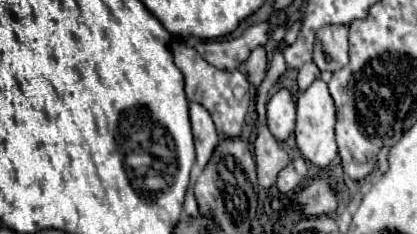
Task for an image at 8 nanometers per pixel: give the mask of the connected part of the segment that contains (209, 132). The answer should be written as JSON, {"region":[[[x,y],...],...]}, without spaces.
{"region":[[[190,103],[190,121],[192,121],[194,145],[196,145],[196,157],[198,157],[196,163],[200,169],[204,169],[208,159],[212,157],[212,151],[220,143],[220,137],[212,123],[212,117],[198,103]]]}

